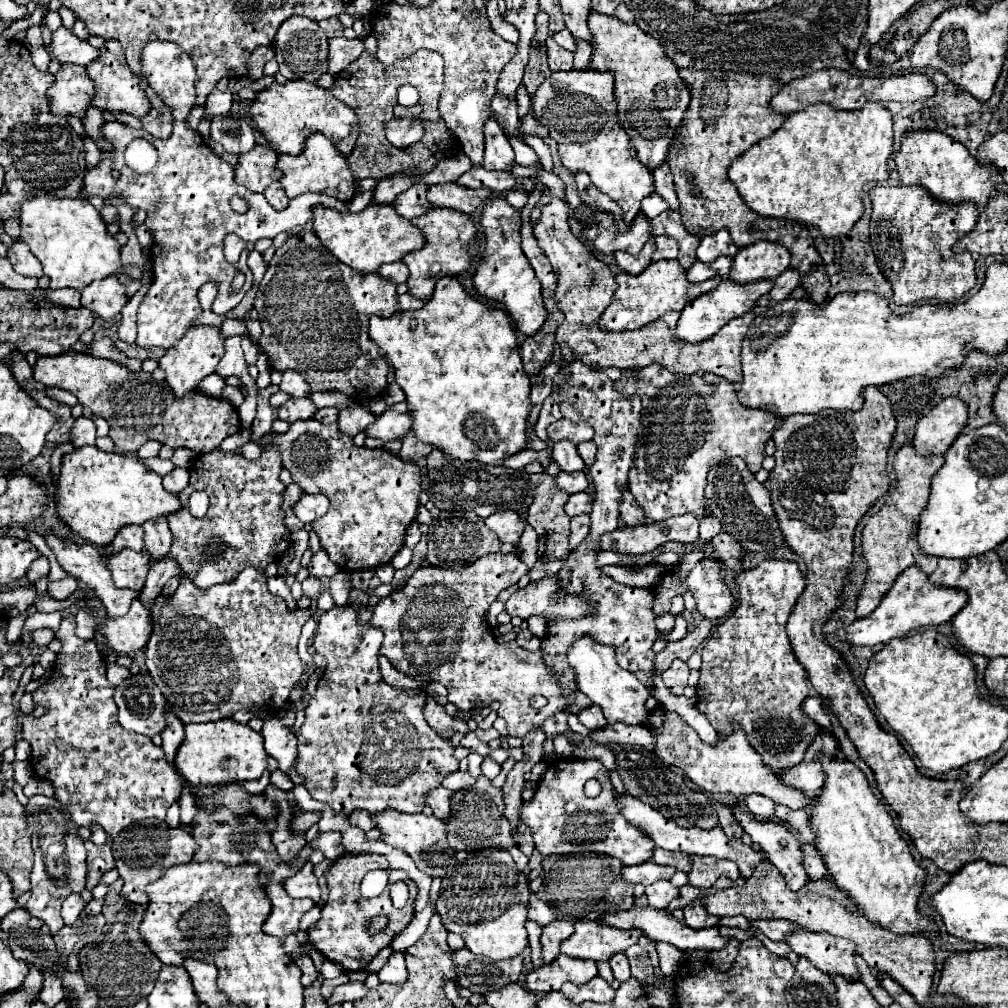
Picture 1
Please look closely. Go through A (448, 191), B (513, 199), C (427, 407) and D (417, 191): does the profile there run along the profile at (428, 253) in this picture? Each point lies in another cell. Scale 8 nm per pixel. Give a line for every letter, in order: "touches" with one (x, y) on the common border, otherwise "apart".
A: touches (452, 210)
B: apart
C: touches (437, 282)
D: touches (423, 214)

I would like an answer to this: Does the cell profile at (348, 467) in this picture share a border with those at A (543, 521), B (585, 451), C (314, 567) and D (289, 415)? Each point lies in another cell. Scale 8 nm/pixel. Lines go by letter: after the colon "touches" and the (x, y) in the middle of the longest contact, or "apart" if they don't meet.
A: apart
B: apart
C: touches (331, 559)
D: touches (302, 420)

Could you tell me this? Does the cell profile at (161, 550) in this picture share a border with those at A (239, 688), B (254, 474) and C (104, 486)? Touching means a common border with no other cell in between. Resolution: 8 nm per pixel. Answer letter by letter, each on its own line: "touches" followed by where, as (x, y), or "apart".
A: apart
B: touches (171, 535)
C: touches (154, 519)

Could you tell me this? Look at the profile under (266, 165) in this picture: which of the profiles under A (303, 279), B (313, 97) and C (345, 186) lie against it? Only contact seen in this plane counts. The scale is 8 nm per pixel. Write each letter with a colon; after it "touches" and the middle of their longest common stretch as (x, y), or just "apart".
A: apart
B: touches (272, 147)
C: touches (278, 167)

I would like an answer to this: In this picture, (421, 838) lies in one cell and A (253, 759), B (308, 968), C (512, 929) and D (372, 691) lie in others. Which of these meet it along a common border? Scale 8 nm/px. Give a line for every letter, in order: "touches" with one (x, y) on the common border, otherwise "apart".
A: apart
B: apart
C: touches (449, 870)
D: touches (397, 811)

